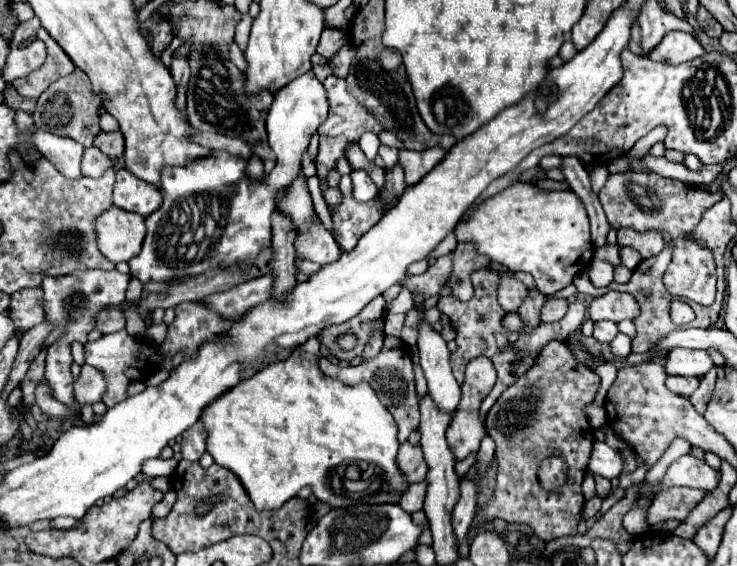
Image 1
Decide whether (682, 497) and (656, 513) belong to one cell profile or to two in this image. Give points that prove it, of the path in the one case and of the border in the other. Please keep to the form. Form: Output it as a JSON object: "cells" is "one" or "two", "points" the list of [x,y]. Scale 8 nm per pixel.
{"cells":"one","points":[[669,502]]}

